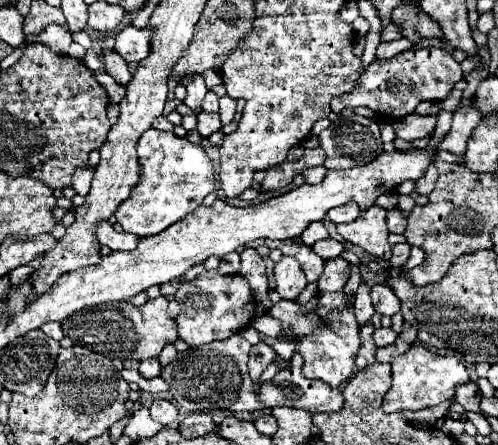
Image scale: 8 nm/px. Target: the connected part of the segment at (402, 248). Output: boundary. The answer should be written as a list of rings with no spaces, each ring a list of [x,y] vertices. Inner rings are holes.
[[[397,243],[397,245],[393,245],[391,265],[393,265],[393,267],[403,267],[405,261],[409,259],[409,253],[411,253],[411,247],[409,247],[407,243]]]

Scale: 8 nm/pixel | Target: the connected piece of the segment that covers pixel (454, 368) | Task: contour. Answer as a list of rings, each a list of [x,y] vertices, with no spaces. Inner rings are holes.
[[[413,345],[405,355],[399,355],[393,359],[393,387],[383,399],[383,411],[395,413],[395,411],[419,411],[425,407],[439,405],[441,401],[451,401],[455,397],[455,385],[469,381],[469,371],[465,365],[453,357],[453,355],[437,355],[431,353],[423,345]]]

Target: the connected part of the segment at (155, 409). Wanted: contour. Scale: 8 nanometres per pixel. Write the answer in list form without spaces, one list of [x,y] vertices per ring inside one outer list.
[[[155,399],[149,411],[151,411],[151,417],[153,417],[155,421],[159,421],[161,425],[165,425],[165,427],[171,425],[171,423],[179,417],[177,405],[171,403],[171,401],[167,401],[167,399]]]

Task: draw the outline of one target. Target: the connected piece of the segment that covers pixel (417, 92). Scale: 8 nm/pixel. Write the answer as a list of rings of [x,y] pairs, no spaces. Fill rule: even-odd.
[[[425,47],[419,51],[411,51],[411,53],[401,53],[387,61],[375,59],[365,69],[363,77],[357,83],[357,89],[337,97],[333,105],[335,105],[335,111],[339,111],[339,107],[345,109],[345,107],[363,105],[395,121],[395,119],[401,119],[413,113],[421,101],[443,101],[451,93],[453,85],[461,79],[463,79],[461,65],[445,49]]]

